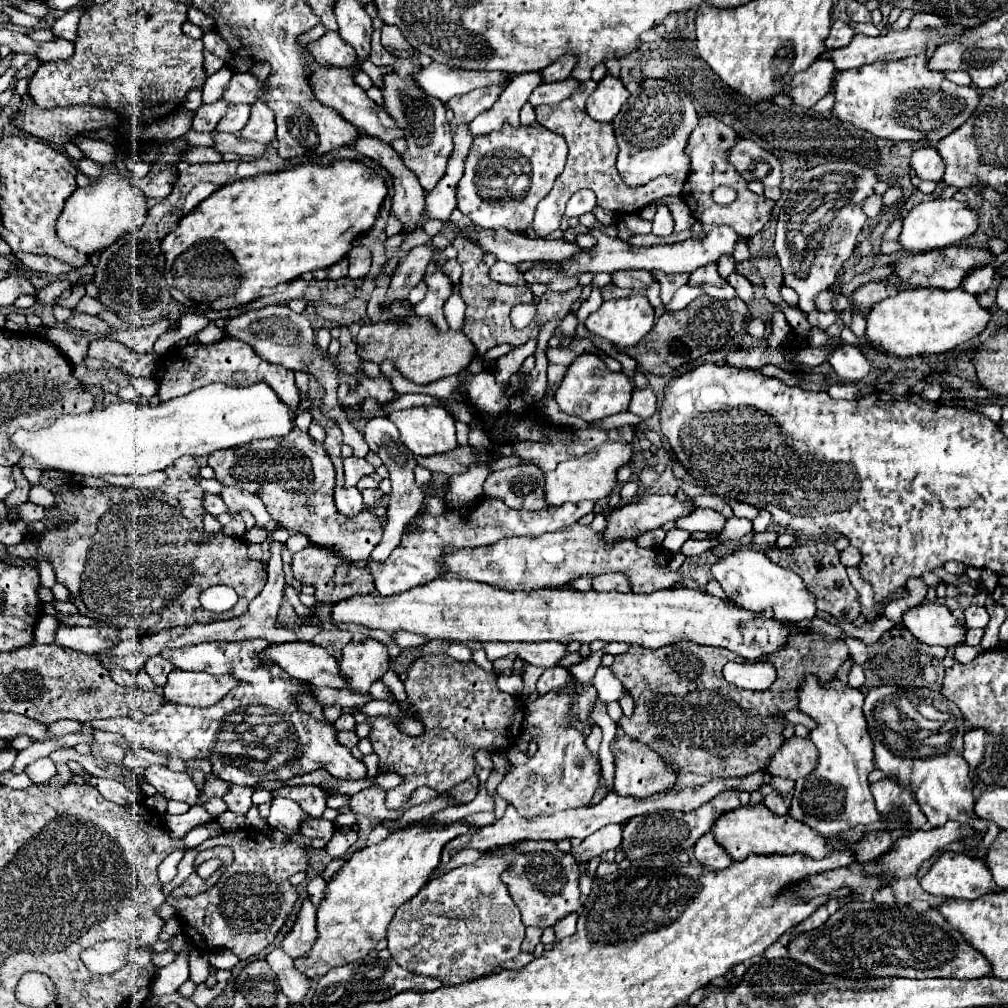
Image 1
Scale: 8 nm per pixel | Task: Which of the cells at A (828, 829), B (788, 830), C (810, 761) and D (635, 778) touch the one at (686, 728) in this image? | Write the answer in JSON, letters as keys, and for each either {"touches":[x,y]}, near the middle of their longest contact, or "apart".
{"A":{"touches":[805,680]},"B":"apart","C":{"touches":[775,752]},"D":{"touches":[657,753]}}

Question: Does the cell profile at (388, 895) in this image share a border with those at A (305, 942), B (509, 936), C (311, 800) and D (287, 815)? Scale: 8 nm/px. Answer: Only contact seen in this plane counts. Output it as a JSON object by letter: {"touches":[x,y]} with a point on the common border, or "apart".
{"A":{"touches":[315,940]},"B":{"touches":[403,904]},"C":"apart","D":"apart"}

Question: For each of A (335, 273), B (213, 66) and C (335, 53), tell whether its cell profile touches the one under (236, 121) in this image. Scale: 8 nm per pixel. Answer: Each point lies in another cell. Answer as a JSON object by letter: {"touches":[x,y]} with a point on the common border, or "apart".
{"A":"apart","B":"apart","C":"apart"}

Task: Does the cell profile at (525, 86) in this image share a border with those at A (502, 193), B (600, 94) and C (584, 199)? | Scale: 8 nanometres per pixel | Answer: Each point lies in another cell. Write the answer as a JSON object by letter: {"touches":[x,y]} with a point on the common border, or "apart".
{"A":{"touches":[498,130]},"B":"apart","C":"apart"}

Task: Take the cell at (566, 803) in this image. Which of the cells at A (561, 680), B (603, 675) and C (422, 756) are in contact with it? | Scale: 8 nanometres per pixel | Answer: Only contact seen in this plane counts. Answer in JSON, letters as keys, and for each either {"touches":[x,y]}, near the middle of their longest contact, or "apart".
{"A":{"touches":[550,693]},"B":{"touches":[595,689]},"C":{"touches":[523,718]}}

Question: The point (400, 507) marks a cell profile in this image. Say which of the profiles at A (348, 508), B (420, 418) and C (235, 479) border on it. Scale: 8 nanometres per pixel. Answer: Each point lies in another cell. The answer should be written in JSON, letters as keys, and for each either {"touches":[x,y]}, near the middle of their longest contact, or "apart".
{"A":"apart","B":{"touches":[398,435]},"C":{"touches":[379,540]}}

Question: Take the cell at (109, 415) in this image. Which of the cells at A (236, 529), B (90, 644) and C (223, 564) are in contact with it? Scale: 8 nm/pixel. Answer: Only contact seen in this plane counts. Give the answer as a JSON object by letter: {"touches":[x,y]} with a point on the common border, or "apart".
{"A":"apart","B":"apart","C":{"touches":[179,458]}}

